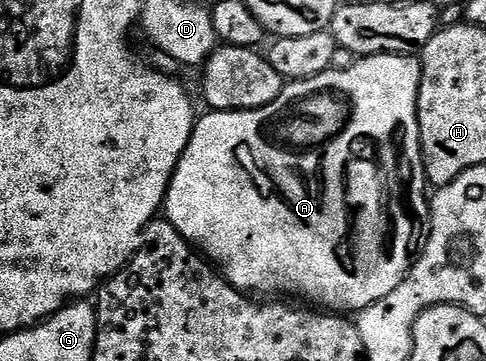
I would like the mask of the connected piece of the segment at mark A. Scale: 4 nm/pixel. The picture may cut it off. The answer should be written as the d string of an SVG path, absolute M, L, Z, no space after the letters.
M366 56L352 63L356 64L350 65L349 68L332 66L327 71L318 73L316 76L293 79L291 82L285 83L284 89L278 94L278 98L274 98L274 102L270 102L261 108L242 108L235 112L208 110L205 111L206 114L201 120L199 117L195 121L190 142L178 162L176 173L173 174L172 181L168 187L168 197L164 199L163 211L166 213L168 223L174 225L184 235L184 239L189 244L199 249L215 265L220 275L228 283L234 285L239 292L245 294L261 292L264 298L276 298L279 297L276 296L279 292L289 292L292 296L301 296L304 300L313 300L314 303L321 304L321 306L316 306L324 310L331 310L336 314L352 314L348 312L359 314L364 309L369 308L374 302L386 298L386 294L390 294L390 290L394 290L403 282L405 276L408 275L408 269L414 263L414 254L419 253L424 245L428 243L430 196L429 193L424 193L424 188L426 189L426 177L424 174L424 159L422 158L422 150L420 149L420 123L418 122L418 114L416 113L416 103L418 102L418 94L420 93L420 61L416 56Z

